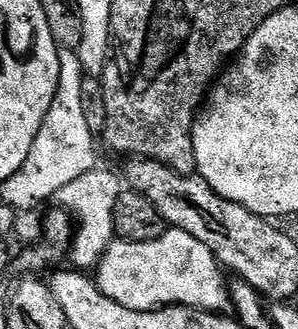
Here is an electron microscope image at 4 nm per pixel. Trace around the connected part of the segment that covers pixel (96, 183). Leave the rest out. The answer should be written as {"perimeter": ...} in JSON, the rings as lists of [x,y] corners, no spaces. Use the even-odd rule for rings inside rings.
{"perimeter":[[[95,167],[77,180],[70,181],[56,196],[56,201],[59,202],[57,204],[77,219],[77,229],[73,234],[73,246],[70,251],[70,259],[73,259],[77,268],[93,268],[100,262],[105,249],[115,240],[113,213],[121,192],[122,181],[117,174],[115,176],[102,167]]]}

